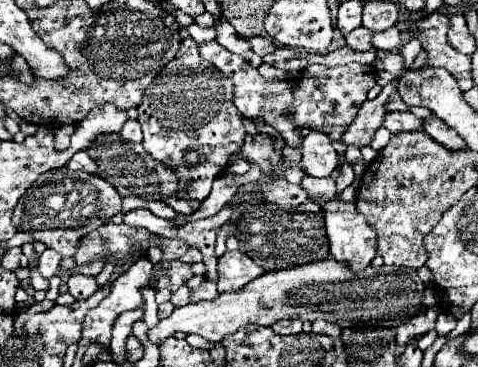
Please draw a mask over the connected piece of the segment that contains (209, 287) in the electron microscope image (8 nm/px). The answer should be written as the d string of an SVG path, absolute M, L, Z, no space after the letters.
M203 282L199 288L193 290L191 302L201 302L201 300L213 300L217 296L217 286L213 282Z

